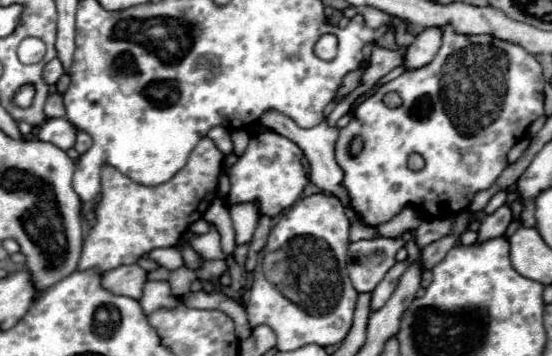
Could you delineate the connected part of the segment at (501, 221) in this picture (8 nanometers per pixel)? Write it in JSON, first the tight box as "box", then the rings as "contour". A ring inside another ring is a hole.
{"box":[477,205,511,243],"contour":[[[507,205],[499,207],[493,215],[487,215],[483,217],[481,221],[481,227],[479,227],[479,237],[477,237],[477,243],[485,243],[489,239],[497,239],[505,233],[507,225],[511,223],[511,209]]]}

